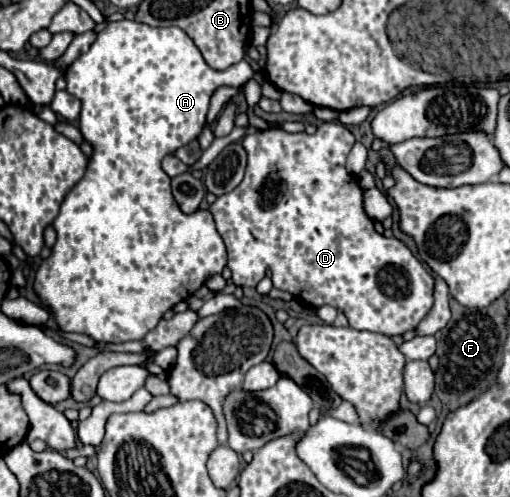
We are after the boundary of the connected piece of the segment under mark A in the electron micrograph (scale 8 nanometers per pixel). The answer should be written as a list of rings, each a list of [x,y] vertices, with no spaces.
[[[117,20],[117,22],[109,22],[107,28],[103,32],[97,34],[95,42],[91,44],[91,48],[81,54],[65,72],[65,80],[67,80],[67,92],[77,96],[83,104],[81,108],[81,116],[79,116],[79,130],[83,134],[83,138],[93,146],[93,156],[89,158],[87,170],[83,174],[83,178],[69,190],[69,194],[65,196],[59,216],[53,222],[53,228],[57,232],[57,242],[51,248],[51,256],[41,262],[41,266],[37,268],[35,274],[35,284],[33,290],[35,294],[41,298],[43,306],[47,310],[51,310],[51,318],[55,320],[55,324],[63,330],[63,332],[77,332],[77,334],[87,334],[91,336],[95,342],[129,342],[129,340],[139,340],[145,338],[149,330],[153,330],[163,314],[167,310],[171,310],[177,302],[187,300],[191,294],[195,294],[205,280],[209,280],[215,274],[221,274],[223,268],[227,266],[227,252],[223,250],[223,238],[219,238],[219,232],[215,230],[215,222],[211,212],[208,209],[198,209],[193,214],[187,215],[181,212],[181,208],[177,206],[177,202],[171,196],[171,178],[161,170],[161,160],[163,156],[175,152],[177,148],[189,144],[191,140],[197,140],[203,124],[205,124],[205,116],[209,110],[209,98],[213,94],[213,90],[217,86],[233,86],[233,88],[241,88],[245,86],[249,80],[253,78],[253,68],[241,60],[233,66],[229,66],[227,70],[213,70],[205,64],[199,48],[193,44],[193,40],[179,28],[153,28],[135,20]]]

